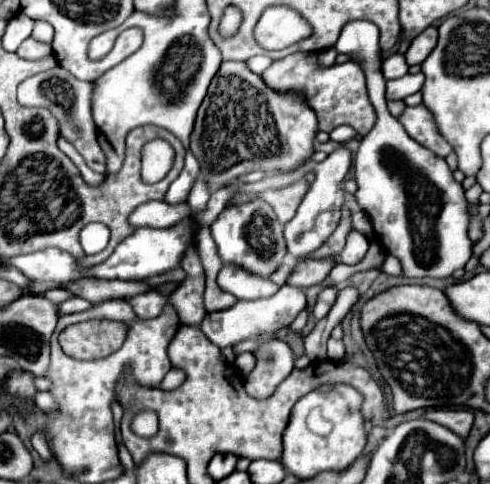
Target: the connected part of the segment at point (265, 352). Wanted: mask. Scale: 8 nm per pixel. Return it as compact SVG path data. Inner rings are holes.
M266 338L252 352L256 358L254 370L246 376L246 392L252 398L270 398L276 386L292 372L294 352L282 338Z

